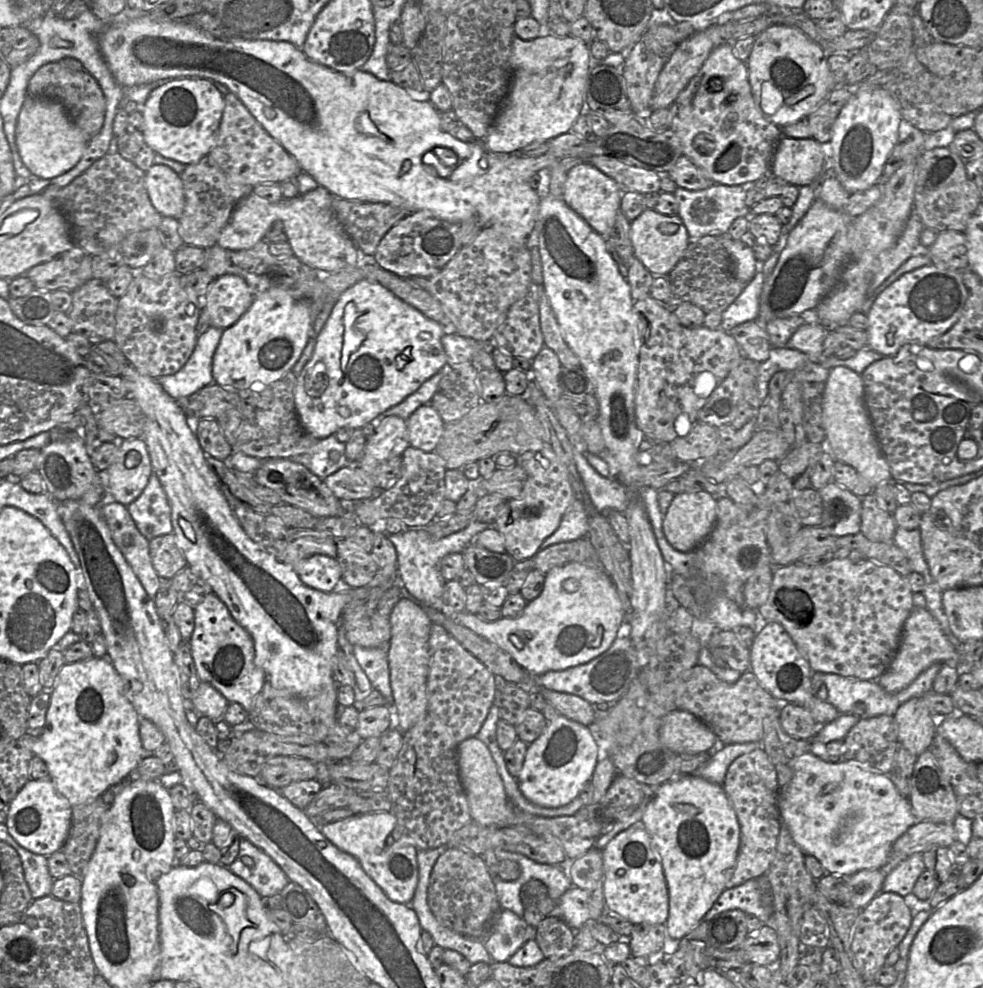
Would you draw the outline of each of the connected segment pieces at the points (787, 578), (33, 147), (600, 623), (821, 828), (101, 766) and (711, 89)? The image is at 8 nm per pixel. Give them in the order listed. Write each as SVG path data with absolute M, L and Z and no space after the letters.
M831 559L819 566L787 564L774 567L767 600L758 608L763 621L781 624L808 660L813 672L877 680L889 667L900 643L904 622L914 604L907 578L893 568L867 559L853 563L850 559Z
M27 96L21 108L15 138L25 166L35 177L43 179L52 179L72 169L89 142L60 103L33 96Z
M570 562L554 567L546 573L542 593L528 602L516 618L501 616L496 621L488 622L476 614L462 611L455 615L453 620L496 644L530 675L542 675L549 671L562 671L586 664L606 652L617 638L620 626L625 621L625 613L618 591L604 571L578 562Z
M809 752L794 760L793 771L794 775L789 786L781 788L779 802L781 824L783 823L788 827L794 841L803 852L816 857L827 870L828 874L851 876L861 870L876 870L882 868L889 860L894 842L912 825L923 821L917 819L909 799L900 794L890 777L870 767L868 764L857 760L844 760L840 763L829 763L814 755L812 752Z
M108 654L102 658L92 657L61 668L51 694L45 725L32 746L33 754L46 763L49 778L57 791L73 807L94 800L115 784L129 780L140 761L153 755L142 747L140 716L126 697L126 686L107 657Z
M725 42L715 46L699 72L669 108L672 113L671 129L681 142L683 155L699 167L713 183L749 185L770 173L776 148L784 137L782 128L766 120L757 110L748 79L747 63L735 56L733 43Z

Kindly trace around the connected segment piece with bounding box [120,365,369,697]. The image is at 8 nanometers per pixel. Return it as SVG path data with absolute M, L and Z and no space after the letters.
M128 365L120 376L128 382L128 396L136 400L144 414L142 438L147 444L152 470L168 497L173 534L188 567L210 585L212 592L226 604L236 622L251 635L255 648L255 665L264 670L266 681L275 689L287 690L298 697L316 695L323 684L333 680L342 612L352 600L365 600L366 603L369 587L337 588L331 592L316 590L301 581L293 566L278 561L253 541L241 527L217 486L206 461L207 455L179 401L170 397L157 379L139 373L132 365Z

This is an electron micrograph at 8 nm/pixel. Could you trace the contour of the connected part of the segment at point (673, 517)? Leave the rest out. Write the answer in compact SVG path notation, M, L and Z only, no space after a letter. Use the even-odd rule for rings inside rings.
M705 491L675 495L664 516L669 543L682 552L695 550L709 536L717 519L717 497Z

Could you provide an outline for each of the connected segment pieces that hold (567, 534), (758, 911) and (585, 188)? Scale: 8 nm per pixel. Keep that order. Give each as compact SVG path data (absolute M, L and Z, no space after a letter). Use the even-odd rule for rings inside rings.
M574 498L564 512L558 528L544 540L540 549L587 536L589 531L588 519L588 511L586 511L582 502Z
M763 875L739 886L726 888L704 918L711 920L725 911L738 909L767 924L774 913L773 900L773 889L766 875Z
M581 163L568 172L563 200L594 231L606 238L610 235L615 224L623 194L618 184L611 177L589 163Z

